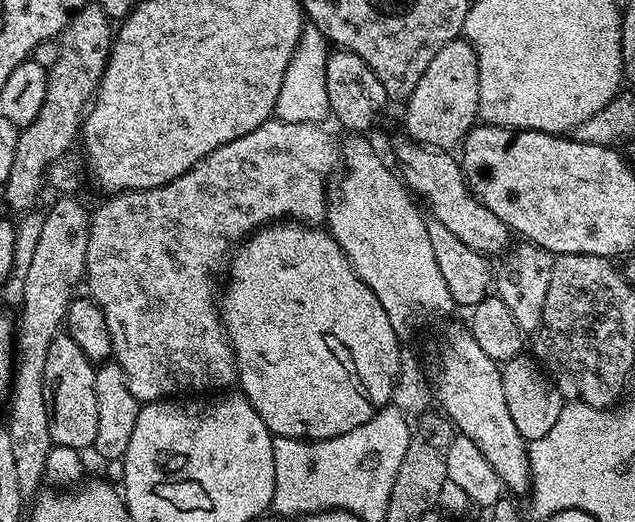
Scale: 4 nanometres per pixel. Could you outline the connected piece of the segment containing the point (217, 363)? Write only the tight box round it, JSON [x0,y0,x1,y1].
[84,117,340,404]

